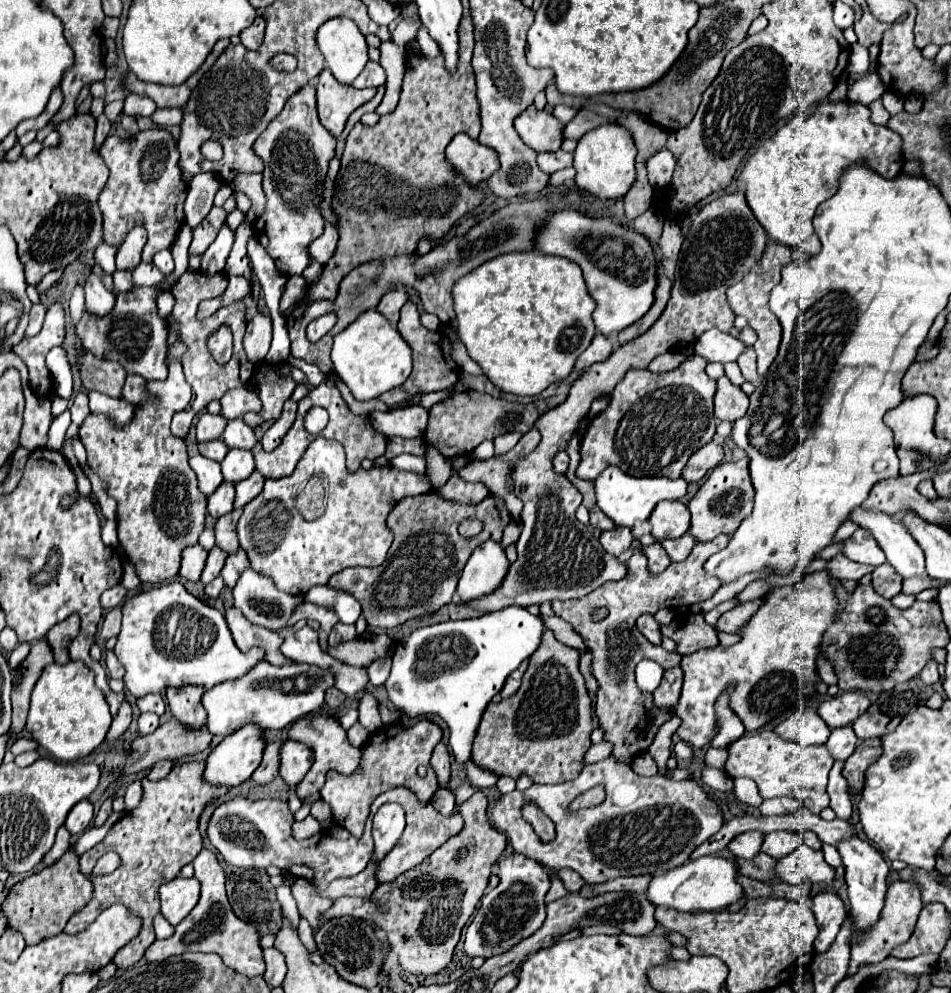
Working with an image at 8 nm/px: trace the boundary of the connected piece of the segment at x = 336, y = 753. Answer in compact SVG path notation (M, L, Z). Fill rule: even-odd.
M308 715L304 719L300 719L298 723L294 723L290 729L288 729L288 737L294 739L294 741L300 741L300 743L306 743L308 747L312 747L314 755L316 755L316 761L314 765L310 767L310 771L306 773L306 777L302 779L302 783L298 785L298 797L304 799L304 797L310 797L314 793L318 793L322 789L322 783L324 783L324 777L330 769L340 769L340 775L354 775L358 769L360 769L360 759L362 759L362 751L352 747L348 737L346 737L346 731L340 727L340 723L336 719L332 719L330 715Z

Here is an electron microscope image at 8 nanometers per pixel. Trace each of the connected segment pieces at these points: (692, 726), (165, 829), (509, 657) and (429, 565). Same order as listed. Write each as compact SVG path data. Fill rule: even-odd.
M818 571L808 575L802 583L796 583L794 587L778 587L770 589L766 595L766 603L758 609L758 613L750 619L750 623L742 629L742 641L724 647L718 645L710 651L698 651L682 657L682 669L684 669L684 685L680 693L680 701L676 705L676 715L682 723L678 727L677 734L685 742L695 748L704 747L710 743L710 739L716 735L716 699L730 687L728 707L738 715L738 719L744 723L746 731L758 731L772 719L784 715L790 707L798 709L804 699L814 695L814 683L820 679L816 675L816 655L822 641L824 631L834 621L834 613L838 609L836 593L830 585L830 575L826 571Z
M196 761L174 765L172 771L160 781L148 781L144 777L140 805L128 811L126 815L122 815L114 823L114 827L108 831L108 835L96 847L92 847L88 853L80 857L80 871L92 881L94 893L92 893L90 903L86 903L84 909L80 909L78 913L70 917L64 931L66 933L82 931L112 903L122 903L130 907L132 911L138 911L142 917L142 931L138 939L124 945L112 959L112 963L118 969L134 967L144 957L144 951L156 941L152 919L160 911L160 897L158 897L160 885L172 881L180 873L180 869L186 863L192 863L194 857L202 851L198 817L206 801L210 801L212 797L224 797L226 791L228 789L222 785L206 783L202 779L202 773L198 773ZM108 851L116 851L120 855L120 861L122 861L120 867L112 875L92 879L92 869L98 857L102 857Z
M506 607L494 613L486 613L476 619L464 621L446 621L430 627L420 627L412 631L402 643L398 643L396 653L392 657L392 671L386 679L384 687L388 699L394 707L414 719L424 715L438 715L450 727L450 747L460 765L466 765L472 755L474 731L482 719L486 705L492 701L496 693L500 693L506 677L518 669L518 665L528 659L540 645L540 637L544 633L544 623L538 615L528 613L524 607Z
M434 491L418 495L418 497L406 497L388 515L388 527L392 529L396 543L392 543L386 561L380 567L350 567L350 569L344 569L338 575L332 575L332 579L326 585L332 587L332 589L348 591L352 597L356 597L356 601L362 603L362 613L364 613L364 619L366 619L368 627L376 627L376 629L398 627L398 625L402 625L410 619L416 619L424 613L436 613L438 609L450 605L450 601L454 597L454 591L456 591L456 583L458 583L460 573L462 573L462 567L466 565L472 551L488 539L500 541L502 531L508 523L510 523L510 513L508 513L504 501L494 497L494 495L488 495L488 499L484 499L478 505L448 501ZM466 517L478 517L478 519L484 521L482 533L476 535L474 539L462 539L458 535L458 525Z

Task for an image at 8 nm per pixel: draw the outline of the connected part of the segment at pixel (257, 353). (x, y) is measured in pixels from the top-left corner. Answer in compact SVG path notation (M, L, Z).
M258 313L248 321L244 335L244 351L252 363L262 363L272 341L272 319Z

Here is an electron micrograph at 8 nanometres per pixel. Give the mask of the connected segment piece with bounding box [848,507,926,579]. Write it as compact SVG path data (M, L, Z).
M856 507L850 511L848 519L878 541L880 549L886 553L888 563L900 575L904 575L904 579L912 575L926 575L922 549L896 517Z

